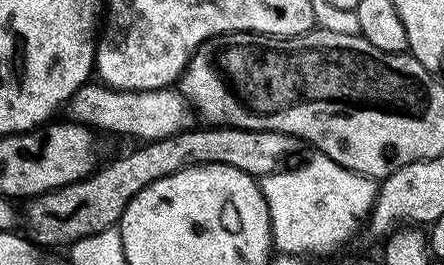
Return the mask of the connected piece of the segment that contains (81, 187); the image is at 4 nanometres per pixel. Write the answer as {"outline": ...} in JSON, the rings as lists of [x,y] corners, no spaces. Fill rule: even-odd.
{"outline":[[[195,126],[170,134],[169,137],[149,140],[141,143],[138,147],[141,148],[136,148],[133,152],[118,157],[113,164],[108,164],[105,168],[97,167],[85,180],[79,180],[70,186],[62,186],[58,190],[47,192],[41,196],[31,197],[27,201],[28,209],[23,209],[22,212],[23,227],[28,227],[27,235],[45,249],[67,249],[74,242],[78,242],[90,234],[98,234],[107,228],[116,228],[128,203],[139,192],[146,190],[146,186],[150,186],[162,178],[170,178],[170,174],[178,174],[187,168],[197,168],[207,164],[221,164],[222,166],[234,166],[234,170],[242,170],[251,176],[263,178],[275,172],[285,171],[292,162],[288,160],[294,159],[299,154],[302,141],[298,136],[267,132],[266,130],[246,130],[227,126]]]}

